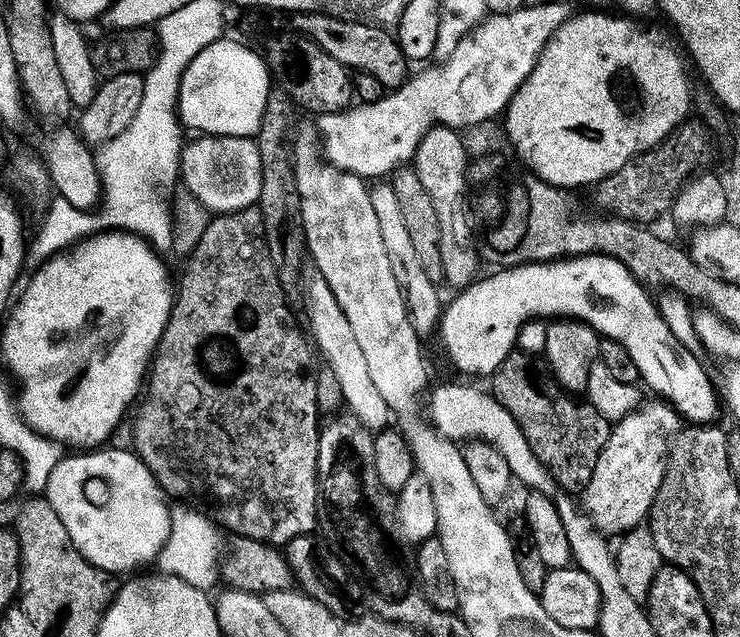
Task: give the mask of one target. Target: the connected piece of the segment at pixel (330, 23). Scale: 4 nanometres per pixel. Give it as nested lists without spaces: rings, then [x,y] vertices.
[[[308,14],[303,17],[307,39],[314,44],[319,44],[326,54],[330,54],[338,62],[342,62],[349,70],[361,68],[364,72],[376,76],[384,88],[393,90],[399,88],[406,80],[404,65],[406,59],[397,37],[387,27],[375,24],[363,24],[357,20],[340,20],[337,16],[325,16],[323,14]]]

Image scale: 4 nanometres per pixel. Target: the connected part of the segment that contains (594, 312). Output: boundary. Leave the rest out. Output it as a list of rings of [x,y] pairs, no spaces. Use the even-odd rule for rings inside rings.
[[[591,252],[585,256],[569,256],[562,260],[550,260],[547,264],[518,264],[504,266],[493,276],[481,275],[466,288],[455,293],[452,301],[447,301],[438,325],[438,337],[444,343],[448,360],[460,372],[468,376],[491,377],[496,367],[517,347],[520,330],[533,318],[567,318],[581,320],[605,340],[622,342],[634,358],[640,371],[640,379],[653,388],[653,393],[671,404],[685,421],[708,424],[716,416],[716,388],[708,377],[706,369],[700,365],[693,349],[684,344],[666,326],[655,299],[648,297],[649,289],[620,260],[613,256],[603,256],[601,252]]]

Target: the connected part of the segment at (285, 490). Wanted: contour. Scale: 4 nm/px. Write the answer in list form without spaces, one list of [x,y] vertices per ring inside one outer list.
[[[253,206],[237,212],[221,212],[213,215],[205,223],[202,238],[196,243],[187,260],[188,265],[185,266],[184,273],[180,276],[180,284],[178,280],[178,287],[174,292],[172,313],[168,315],[168,321],[150,361],[150,371],[146,376],[148,401],[141,408],[140,417],[136,420],[134,451],[140,457],[140,461],[151,470],[169,497],[188,496],[192,488],[197,488],[200,492],[208,491],[214,503],[220,504],[225,500],[230,507],[237,507],[239,535],[277,546],[289,544],[296,536],[307,536],[315,529],[312,527],[316,524],[316,508],[318,512],[316,463],[320,428],[318,423],[316,424],[318,409],[313,377],[310,372],[308,376],[307,366],[300,364],[298,357],[288,357],[288,308],[284,305],[286,296],[272,266],[272,257],[268,255],[264,219],[259,207]]]

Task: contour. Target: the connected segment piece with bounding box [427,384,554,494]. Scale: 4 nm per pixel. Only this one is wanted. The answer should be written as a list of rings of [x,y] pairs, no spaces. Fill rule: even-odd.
[[[440,384],[429,391],[428,418],[432,426],[445,439],[457,442],[469,440],[483,440],[487,444],[492,444],[506,458],[510,466],[513,477],[525,484],[525,489],[551,493],[554,488],[552,473],[543,462],[536,457],[535,450],[530,446],[526,434],[514,422],[514,418],[501,404],[496,401],[496,397],[491,391],[468,384]]]

